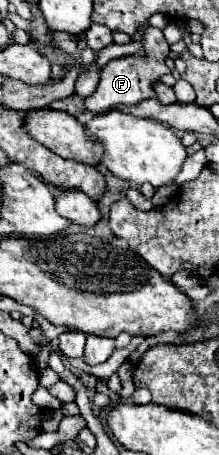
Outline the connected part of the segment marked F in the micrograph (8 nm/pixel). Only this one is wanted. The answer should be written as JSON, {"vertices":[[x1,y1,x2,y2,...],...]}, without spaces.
{"vertices":[[147,27,145,29,145,33,141,37,141,43,145,47,145,55,143,57,129,55,129,59,115,59,113,63,107,63,103,67,101,81,99,81,95,93,85,99,87,111,91,111,93,115,99,115,99,113,107,113,115,105,135,105,139,101,155,97,153,83,159,81,163,75,171,73,169,67,165,65,165,59,169,55,169,43,165,41,161,29,155,29,155,27]]}

